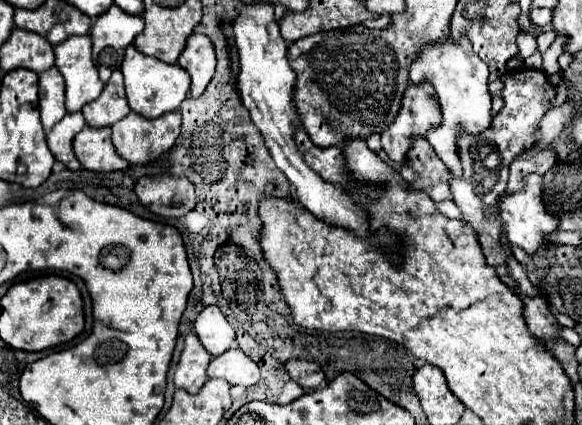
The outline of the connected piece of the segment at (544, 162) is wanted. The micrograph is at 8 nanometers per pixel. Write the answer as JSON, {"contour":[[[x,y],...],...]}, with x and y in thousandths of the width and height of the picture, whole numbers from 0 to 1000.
{"contour":[[[933,344],[933,353],[919,358],[919,362],[909,362],[909,358],[899,358],[899,372],[881,381],[878,391],[878,414],[875,414],[875,438],[868,452],[875,456],[885,456],[888,447],[895,452],[899,447],[899,419],[905,409],[926,409],[933,414],[940,400],[947,400],[954,386],[954,362],[950,353],[943,353],[943,344]]]}

